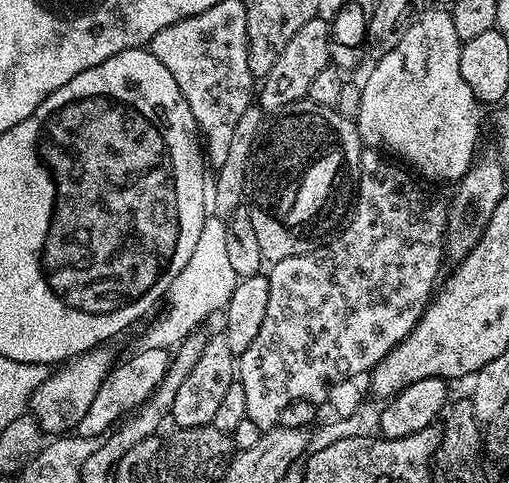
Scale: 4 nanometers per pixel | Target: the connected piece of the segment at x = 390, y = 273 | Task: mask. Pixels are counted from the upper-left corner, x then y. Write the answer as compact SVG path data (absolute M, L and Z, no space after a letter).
M367 149L360 154L357 168L357 198L354 200L353 210L350 212L345 226L334 238L324 243L323 246L318 247L315 251L310 251L297 257L285 257L285 261L272 263L266 272L267 280L269 281L269 306L265 308L265 322L261 324L261 330L257 333L257 338L254 339L253 345L249 345L249 349L245 349L245 353L238 356L237 359L237 381L241 385L245 385L247 419L253 421L253 425L257 425L260 432L270 431L272 427L278 424L279 414L281 409L285 409L285 405L302 399L316 405L322 405L326 401L331 387L345 382L346 379L357 378L362 371L363 374L370 372L371 368L379 364L419 324L419 319L423 316L424 309L433 298L437 280L440 278L439 270L442 269L443 263L445 264L443 238L447 232L449 207L444 200L442 203L437 196L430 195L422 187L424 184L410 170L407 170L408 172L402 171L398 167L398 165L400 166L398 162L395 162L396 164L390 163L386 157L388 158L386 154L380 153L375 149Z

